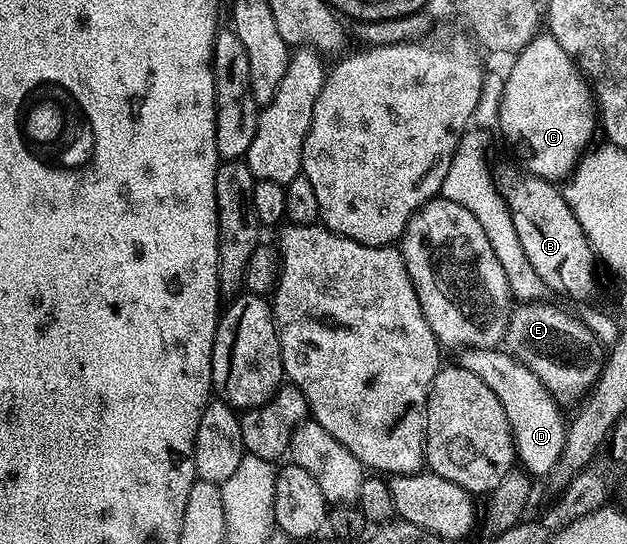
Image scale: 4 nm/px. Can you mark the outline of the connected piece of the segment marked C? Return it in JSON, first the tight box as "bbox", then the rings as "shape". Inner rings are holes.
{"bbox":[497,32,600,179],"shape":[[[538,32],[531,42],[517,53],[513,62],[514,67],[506,74],[506,87],[501,112],[498,113],[497,129],[502,129],[507,144],[514,146],[515,152],[518,153],[517,161],[527,170],[541,178],[563,179],[577,165],[587,147],[595,141],[594,129],[597,131],[600,126],[596,99],[591,87],[574,59],[568,56],[568,52],[564,52],[564,48],[560,48],[560,44],[556,44],[556,40],[548,32]]]}

